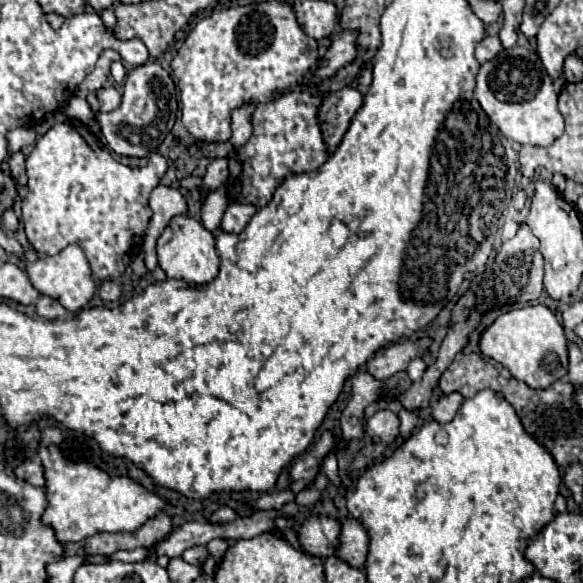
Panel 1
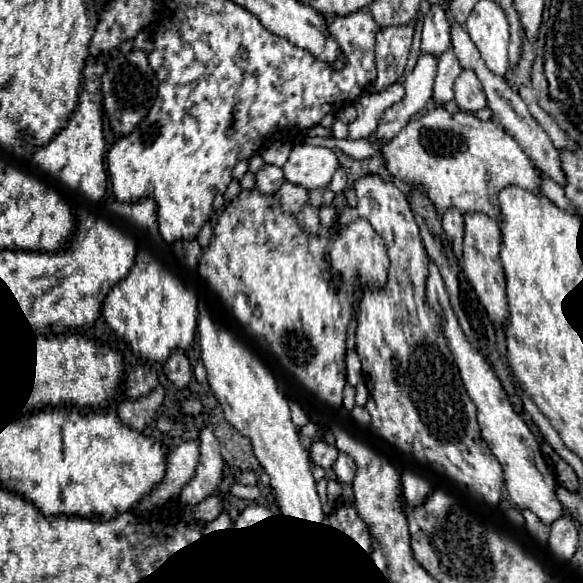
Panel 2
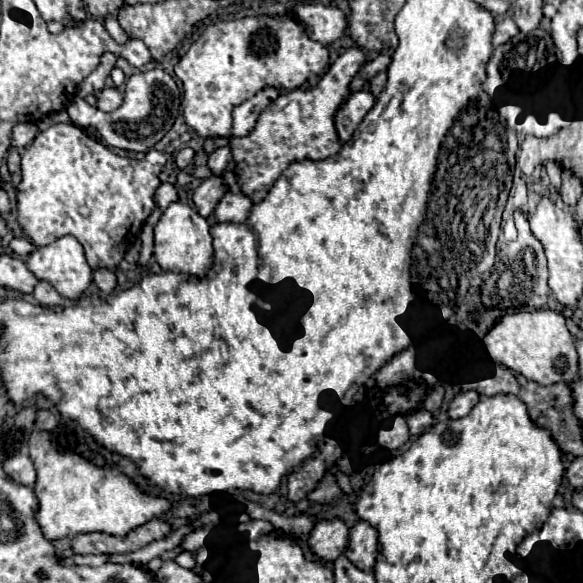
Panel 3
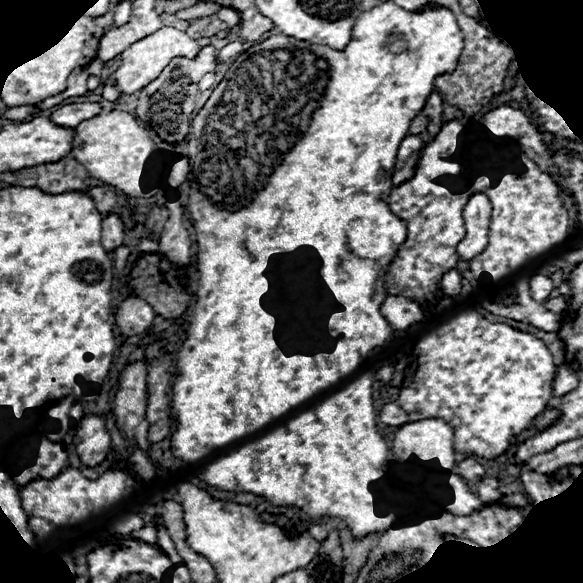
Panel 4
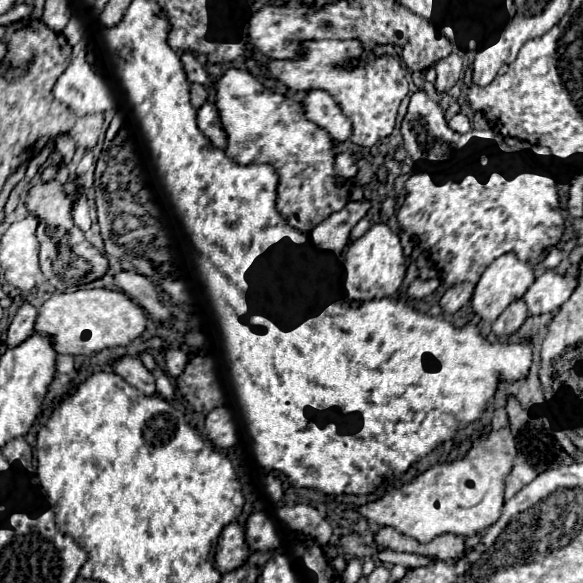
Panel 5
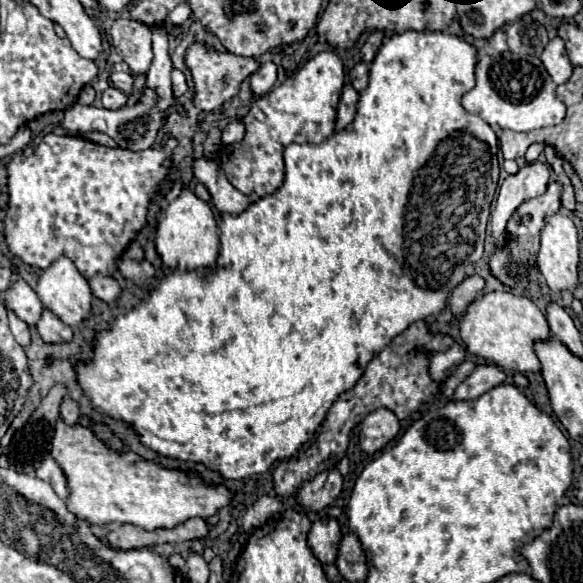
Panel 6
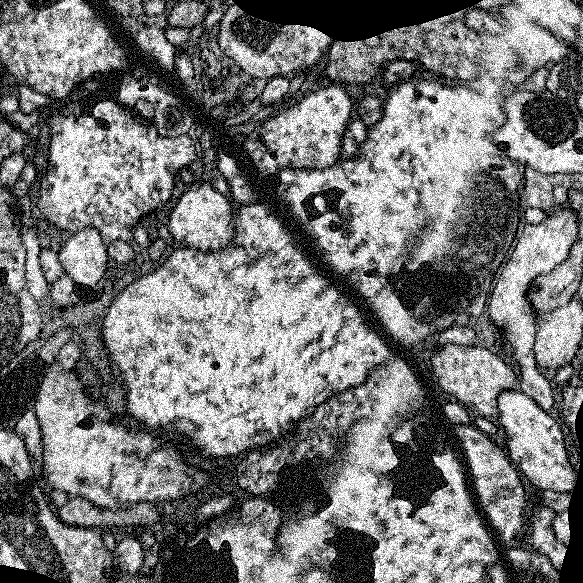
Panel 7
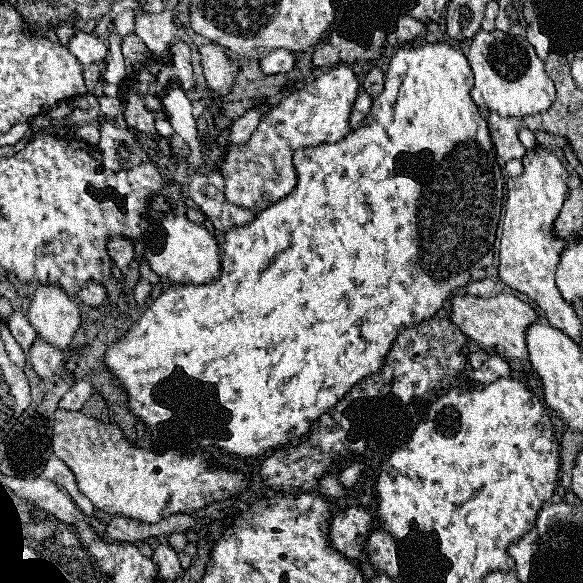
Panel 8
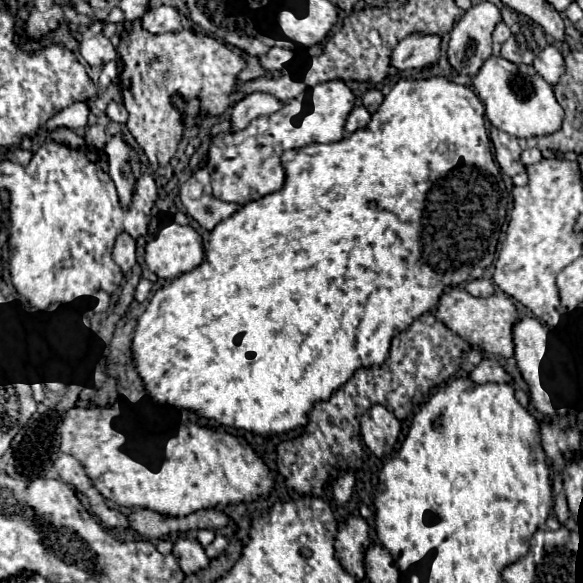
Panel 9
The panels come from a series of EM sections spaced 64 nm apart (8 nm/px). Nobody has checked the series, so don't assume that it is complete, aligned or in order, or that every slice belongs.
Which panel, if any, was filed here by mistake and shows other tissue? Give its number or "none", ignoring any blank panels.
2

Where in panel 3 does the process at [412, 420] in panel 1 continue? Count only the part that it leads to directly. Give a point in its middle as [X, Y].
[419, 421]

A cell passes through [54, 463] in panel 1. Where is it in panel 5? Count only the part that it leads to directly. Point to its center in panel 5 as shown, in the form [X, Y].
[463, 498]

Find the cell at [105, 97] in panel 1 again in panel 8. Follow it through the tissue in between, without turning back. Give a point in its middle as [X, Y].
[112, 107]

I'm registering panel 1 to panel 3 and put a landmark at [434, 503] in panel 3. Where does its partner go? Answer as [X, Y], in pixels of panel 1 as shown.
[430, 504]

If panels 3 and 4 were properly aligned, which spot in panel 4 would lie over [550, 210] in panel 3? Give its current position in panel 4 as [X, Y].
[194, 38]

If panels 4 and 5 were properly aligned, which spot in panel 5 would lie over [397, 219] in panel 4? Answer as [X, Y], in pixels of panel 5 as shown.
[253, 171]

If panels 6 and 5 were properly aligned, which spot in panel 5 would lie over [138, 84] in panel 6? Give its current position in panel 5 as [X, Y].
[438, 112]

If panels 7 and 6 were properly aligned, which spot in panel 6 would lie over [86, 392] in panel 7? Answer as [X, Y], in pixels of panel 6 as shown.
[105, 433]

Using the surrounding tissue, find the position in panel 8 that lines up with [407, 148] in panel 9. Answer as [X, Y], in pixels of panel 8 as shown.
[404, 138]

